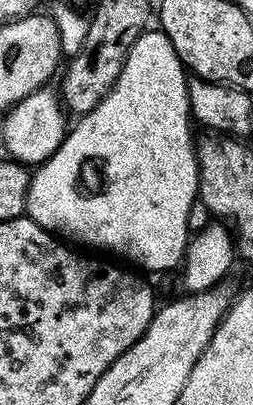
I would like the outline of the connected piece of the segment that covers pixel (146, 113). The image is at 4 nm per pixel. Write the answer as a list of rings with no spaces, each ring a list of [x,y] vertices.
[[[148,29],[143,32],[141,37],[137,37],[137,41],[133,45],[133,49],[129,49],[129,57],[125,61],[125,65],[121,69],[121,73],[117,77],[117,81],[113,85],[113,89],[110,93],[97,104],[89,114],[82,116],[78,120],[79,123],[75,128],[73,126],[66,132],[66,135],[63,139],[63,143],[59,148],[43,163],[38,164],[34,168],[33,174],[31,176],[31,184],[29,185],[29,193],[27,194],[27,210],[25,212],[26,218],[32,219],[37,225],[41,225],[46,229],[46,231],[54,233],[56,236],[62,237],[67,241],[74,241],[76,244],[84,243],[87,247],[100,247],[103,251],[112,251],[115,255],[128,255],[133,262],[136,263],[134,266],[136,268],[142,269],[144,272],[147,271],[167,271],[170,267],[178,268],[183,262],[184,255],[187,254],[187,244],[189,242],[189,232],[187,230],[187,222],[189,221],[189,209],[197,201],[197,196],[199,193],[199,162],[195,156],[195,148],[197,146],[196,140],[193,138],[191,140],[191,127],[193,128],[193,120],[191,118],[191,106],[189,105],[189,93],[187,92],[187,80],[189,78],[188,72],[185,70],[184,65],[180,59],[174,57],[168,57],[168,59],[159,59],[159,39],[161,43],[161,35],[158,30]]]

